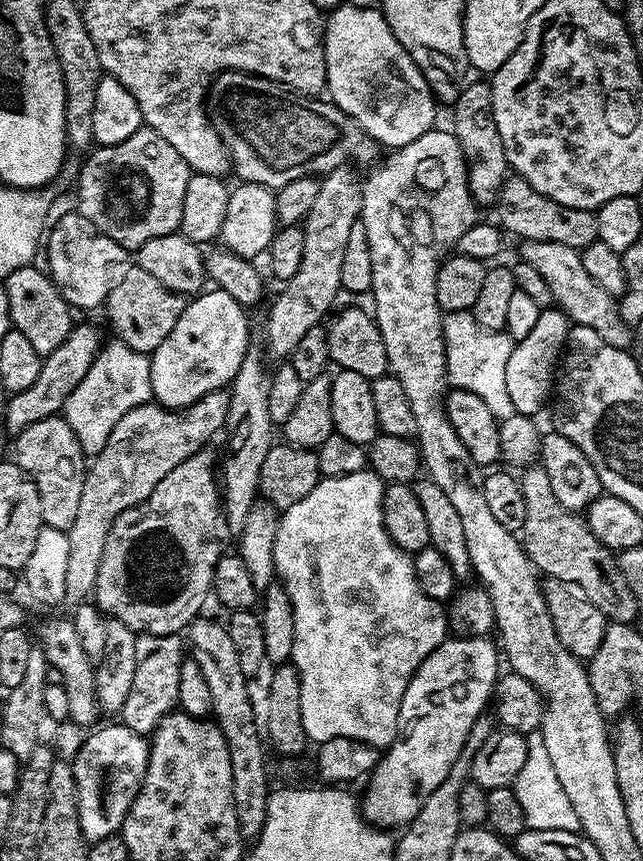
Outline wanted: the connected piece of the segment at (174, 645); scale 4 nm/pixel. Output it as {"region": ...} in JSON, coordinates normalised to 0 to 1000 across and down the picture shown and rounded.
{"region":[[[213,738],[215,778],[208,778],[208,792],[202,796],[202,807],[196,820],[184,828],[185,840],[194,841],[216,855],[229,856],[243,849],[255,832],[275,826],[277,787],[289,765],[289,748],[278,738],[226,739]]]}

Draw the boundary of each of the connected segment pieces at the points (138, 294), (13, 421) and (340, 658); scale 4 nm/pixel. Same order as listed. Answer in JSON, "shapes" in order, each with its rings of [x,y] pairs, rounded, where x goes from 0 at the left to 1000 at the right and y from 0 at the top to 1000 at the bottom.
{"shapes":[[[[204,309],[196,323],[184,332],[171,334],[165,359],[168,358],[168,372],[180,384],[179,394],[194,398],[202,407],[235,411],[246,402],[252,402],[252,397],[258,397],[288,352],[288,345],[280,340],[252,332],[252,328],[246,328],[246,323],[235,318],[227,318],[227,314]]],[[[120,375],[103,397],[96,397],[96,402],[90,402],[90,407],[84,407],[76,413],[67,415],[65,430],[59,430],[59,439],[44,452],[17,456],[11,461],[14,503],[33,502],[40,499],[40,495],[53,495],[53,490],[65,490],[65,485],[98,480],[100,468],[128,444],[128,439],[134,438],[134,432],[140,430],[159,403],[154,383],[143,376],[131,375]]],[[[568,546],[557,551],[538,551],[537,553],[505,553],[493,560],[488,569],[482,569],[482,574],[476,574],[476,578],[470,578],[470,583],[457,583],[457,588],[440,591],[429,611],[429,624],[426,625],[426,657],[429,659],[429,669],[432,670],[434,677],[442,679],[445,690],[451,690],[451,699],[457,704],[457,750],[454,751],[451,770],[460,775],[467,784],[467,796],[470,797],[470,843],[476,843],[476,852],[479,854],[481,861],[490,862],[493,865],[507,862],[513,857],[551,857],[557,862],[569,862],[577,869],[602,871],[616,859],[625,811],[638,797],[638,787],[644,787],[650,774],[656,774],[656,769],[689,746],[700,734],[692,703],[686,700],[686,698],[672,697],[663,690],[656,690],[656,685],[650,681],[650,671],[644,667],[641,646],[630,641],[627,636],[621,636],[607,625],[607,620],[600,616],[600,611],[597,610],[597,593],[594,592],[594,578],[597,577],[599,566],[597,559],[591,557],[588,551],[577,546]]]]}

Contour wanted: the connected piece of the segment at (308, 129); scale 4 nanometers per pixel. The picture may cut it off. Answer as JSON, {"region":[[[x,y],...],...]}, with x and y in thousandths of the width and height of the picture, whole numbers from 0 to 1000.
{"region":[[[344,84],[325,101],[320,127],[359,187],[359,199],[369,200],[375,210],[428,221],[445,216],[445,211],[457,211],[457,207],[496,206],[532,194],[538,190],[535,181],[543,181],[549,192],[575,189],[588,175],[585,164],[577,163],[526,122],[498,115],[504,114],[462,109],[428,93],[412,93],[390,84]]]}

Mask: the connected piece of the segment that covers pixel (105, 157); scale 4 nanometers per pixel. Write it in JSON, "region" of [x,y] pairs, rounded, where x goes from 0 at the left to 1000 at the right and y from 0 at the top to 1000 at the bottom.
{"region":[[[219,146],[208,156],[202,156],[202,160],[196,160],[196,165],[151,171],[137,184],[137,190],[123,192],[115,226],[121,233],[121,245],[132,250],[159,273],[174,276],[184,286],[210,290],[233,281],[233,276],[252,276],[278,266],[283,230],[289,230],[295,196],[283,186],[283,180],[277,179],[271,170],[264,170],[250,156],[236,149]]]}

